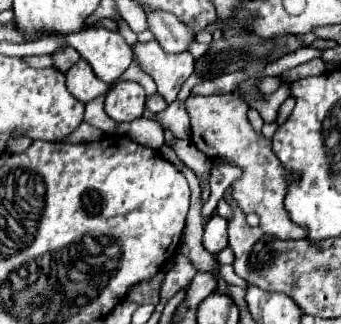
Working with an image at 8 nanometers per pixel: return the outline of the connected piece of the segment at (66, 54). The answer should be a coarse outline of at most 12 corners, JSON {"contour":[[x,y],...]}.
{"contour":[[60,48],[52,54],[56,68],[66,72],[81,58],[74,48]]}

